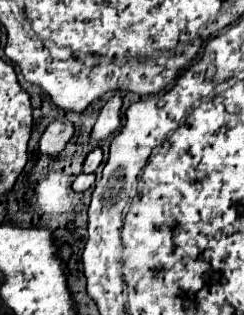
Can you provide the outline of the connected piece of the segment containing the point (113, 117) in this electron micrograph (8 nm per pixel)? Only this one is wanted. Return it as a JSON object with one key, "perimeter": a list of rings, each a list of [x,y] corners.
{"perimeter":[[[114,96],[106,102],[106,106],[102,108],[102,112],[100,112],[100,116],[98,116],[98,120],[92,128],[92,138],[94,140],[106,140],[108,136],[118,132],[118,128],[122,126],[120,108],[122,108],[120,96]]]}

